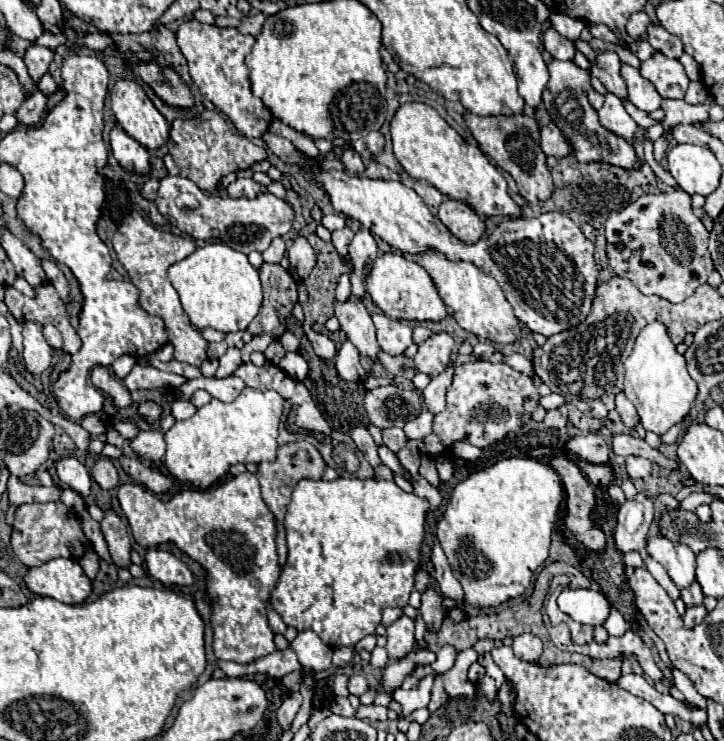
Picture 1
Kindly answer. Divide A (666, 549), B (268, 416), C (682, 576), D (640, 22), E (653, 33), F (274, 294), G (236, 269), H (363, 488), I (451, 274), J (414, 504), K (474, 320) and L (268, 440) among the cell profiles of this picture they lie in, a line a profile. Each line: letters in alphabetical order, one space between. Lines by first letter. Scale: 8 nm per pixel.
A C
B L
D
E
F
G
H J
I K

